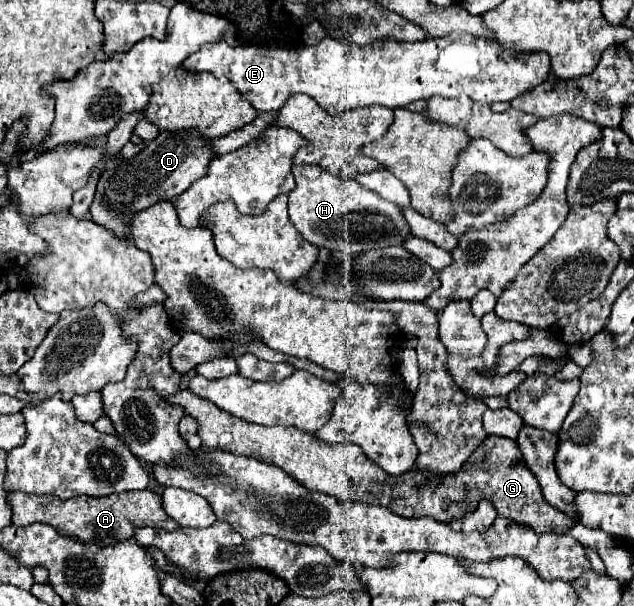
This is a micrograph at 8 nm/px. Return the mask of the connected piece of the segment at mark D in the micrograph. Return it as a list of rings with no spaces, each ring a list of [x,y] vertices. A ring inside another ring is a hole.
[[[162,131],[136,157],[128,161],[122,159],[102,173],[96,187],[96,197],[90,207],[92,221],[106,227],[108,231],[114,231],[118,239],[132,241],[132,217],[158,201],[172,201],[174,197],[184,193],[188,185],[204,177],[206,165],[212,157],[214,153],[206,147],[206,137],[200,137],[198,131]]]

